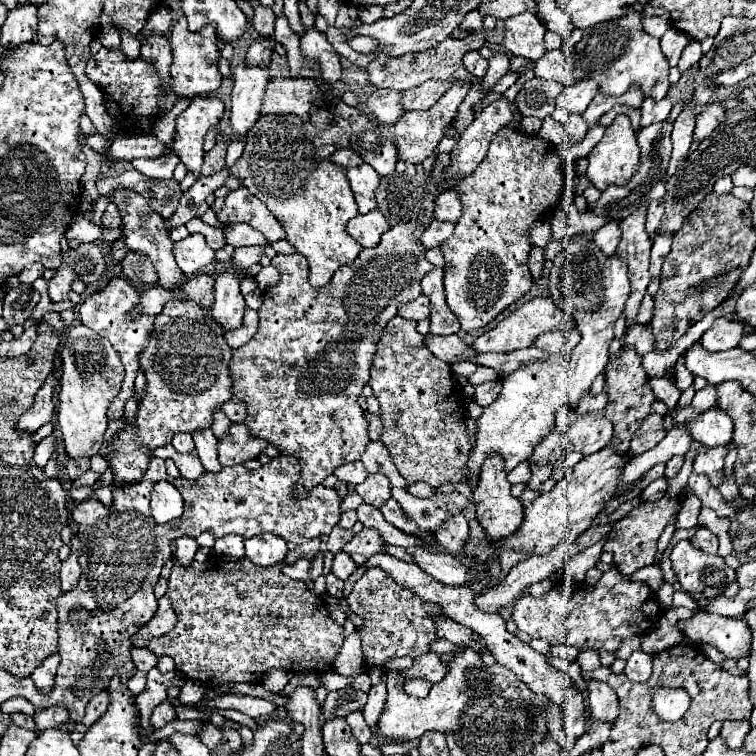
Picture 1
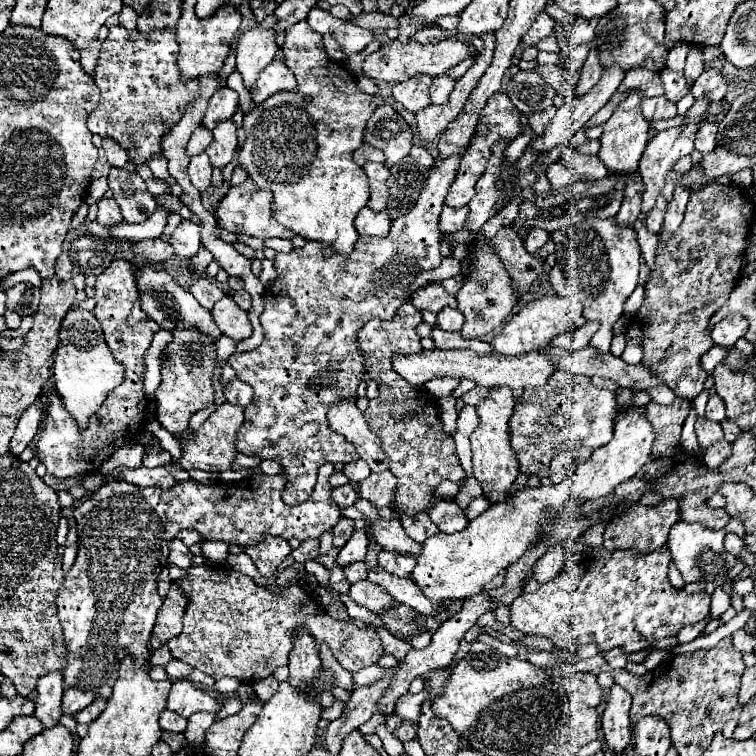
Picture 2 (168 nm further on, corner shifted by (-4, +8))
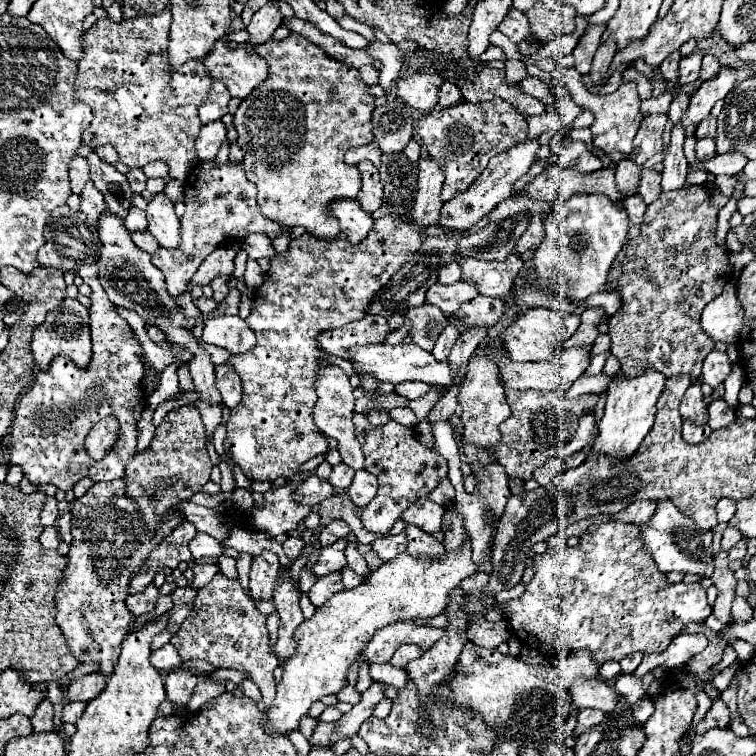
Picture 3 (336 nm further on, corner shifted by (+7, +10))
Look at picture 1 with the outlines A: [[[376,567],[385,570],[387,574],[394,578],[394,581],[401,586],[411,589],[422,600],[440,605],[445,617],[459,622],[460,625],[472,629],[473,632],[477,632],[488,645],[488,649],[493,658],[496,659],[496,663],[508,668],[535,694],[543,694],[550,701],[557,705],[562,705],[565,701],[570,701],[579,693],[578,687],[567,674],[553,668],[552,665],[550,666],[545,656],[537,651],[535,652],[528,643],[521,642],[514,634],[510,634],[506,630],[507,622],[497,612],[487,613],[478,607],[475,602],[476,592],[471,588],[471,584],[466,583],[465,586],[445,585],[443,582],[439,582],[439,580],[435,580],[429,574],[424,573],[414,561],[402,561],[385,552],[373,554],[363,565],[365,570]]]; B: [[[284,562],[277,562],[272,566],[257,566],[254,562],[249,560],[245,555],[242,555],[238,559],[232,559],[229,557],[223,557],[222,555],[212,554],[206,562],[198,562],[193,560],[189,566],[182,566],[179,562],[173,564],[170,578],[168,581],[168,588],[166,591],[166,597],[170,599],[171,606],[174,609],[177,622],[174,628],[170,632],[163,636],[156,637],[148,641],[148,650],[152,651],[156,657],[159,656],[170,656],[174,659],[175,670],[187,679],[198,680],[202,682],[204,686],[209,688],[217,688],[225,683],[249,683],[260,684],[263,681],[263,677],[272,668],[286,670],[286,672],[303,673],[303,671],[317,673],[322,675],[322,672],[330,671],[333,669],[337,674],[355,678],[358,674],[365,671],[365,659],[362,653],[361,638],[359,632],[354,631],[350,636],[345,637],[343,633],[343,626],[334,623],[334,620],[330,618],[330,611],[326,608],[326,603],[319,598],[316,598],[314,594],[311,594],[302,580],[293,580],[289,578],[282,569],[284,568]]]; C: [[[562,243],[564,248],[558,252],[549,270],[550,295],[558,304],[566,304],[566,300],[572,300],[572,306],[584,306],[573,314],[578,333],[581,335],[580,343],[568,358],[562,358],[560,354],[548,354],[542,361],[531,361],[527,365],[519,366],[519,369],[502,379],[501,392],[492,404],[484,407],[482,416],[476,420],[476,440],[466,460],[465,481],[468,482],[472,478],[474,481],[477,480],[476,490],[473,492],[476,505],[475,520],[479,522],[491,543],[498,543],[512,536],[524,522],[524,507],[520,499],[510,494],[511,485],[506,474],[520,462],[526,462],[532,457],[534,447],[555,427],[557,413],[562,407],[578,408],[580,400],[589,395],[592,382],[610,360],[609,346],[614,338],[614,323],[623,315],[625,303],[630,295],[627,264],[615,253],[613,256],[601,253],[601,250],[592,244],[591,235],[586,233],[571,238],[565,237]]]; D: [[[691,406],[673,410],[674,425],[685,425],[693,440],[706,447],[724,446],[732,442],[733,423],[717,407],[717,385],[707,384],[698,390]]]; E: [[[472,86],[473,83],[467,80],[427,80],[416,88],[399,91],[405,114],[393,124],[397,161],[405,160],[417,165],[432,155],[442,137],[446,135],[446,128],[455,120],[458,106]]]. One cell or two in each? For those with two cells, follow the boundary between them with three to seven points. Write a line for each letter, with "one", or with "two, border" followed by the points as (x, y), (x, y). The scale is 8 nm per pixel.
A: one
B: two, border (345, 637), (333, 658), (332, 668)
C: two, border (506, 473), (501, 457), (497, 453), (492, 453), (481, 464), (478, 480)
D: two, border (690, 406), (697, 411), (716, 407)
E: two, border (455, 81), (430, 107), (405, 111)

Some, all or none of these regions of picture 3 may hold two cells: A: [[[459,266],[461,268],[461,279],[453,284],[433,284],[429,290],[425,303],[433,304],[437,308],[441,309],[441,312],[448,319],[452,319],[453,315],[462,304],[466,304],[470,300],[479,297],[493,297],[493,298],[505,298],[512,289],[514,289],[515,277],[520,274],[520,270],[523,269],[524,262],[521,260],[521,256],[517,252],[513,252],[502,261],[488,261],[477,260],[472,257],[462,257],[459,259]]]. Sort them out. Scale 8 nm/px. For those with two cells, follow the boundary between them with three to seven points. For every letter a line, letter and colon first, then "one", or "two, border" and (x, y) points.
A: two, border (460, 280), (464, 279), (470, 282), (476, 288), (479, 296)

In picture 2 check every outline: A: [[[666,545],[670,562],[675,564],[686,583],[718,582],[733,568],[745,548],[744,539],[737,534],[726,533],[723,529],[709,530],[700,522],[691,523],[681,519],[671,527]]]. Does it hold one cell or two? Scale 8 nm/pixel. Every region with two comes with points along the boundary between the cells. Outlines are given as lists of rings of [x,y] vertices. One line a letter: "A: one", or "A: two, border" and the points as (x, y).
A: two, border (727, 533), (723, 539), (723, 546), (736, 558)

